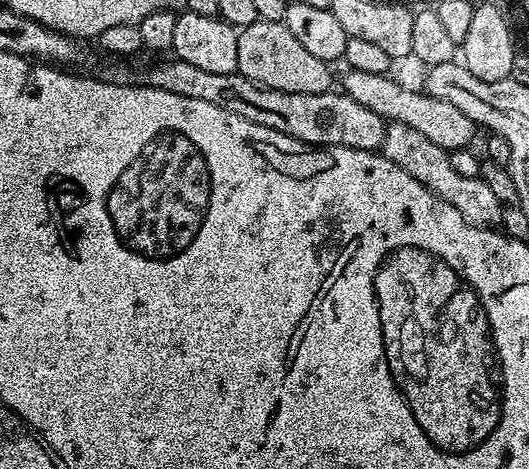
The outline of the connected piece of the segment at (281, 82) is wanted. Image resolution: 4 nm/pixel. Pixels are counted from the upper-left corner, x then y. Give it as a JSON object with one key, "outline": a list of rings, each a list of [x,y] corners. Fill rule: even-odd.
{"outline":[[[258,18],[251,25],[240,27],[237,47],[239,48],[237,73],[263,88],[288,94],[291,92],[322,94],[334,89],[334,67],[330,63],[319,60],[319,56],[314,56],[312,52],[307,52],[307,48],[299,44],[299,39],[291,33],[291,28],[287,28],[284,22]]]}

